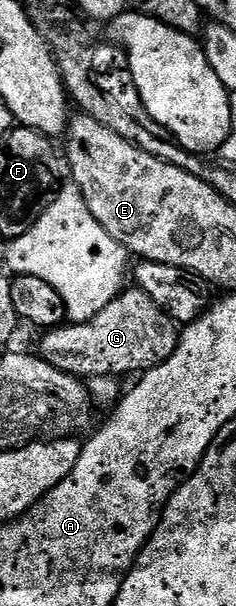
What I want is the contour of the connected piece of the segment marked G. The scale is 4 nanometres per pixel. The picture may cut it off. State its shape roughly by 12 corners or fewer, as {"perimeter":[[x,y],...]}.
{"perimeter":[[124,289],[88,322],[51,328],[38,353],[80,380],[142,375],[180,327]]}

